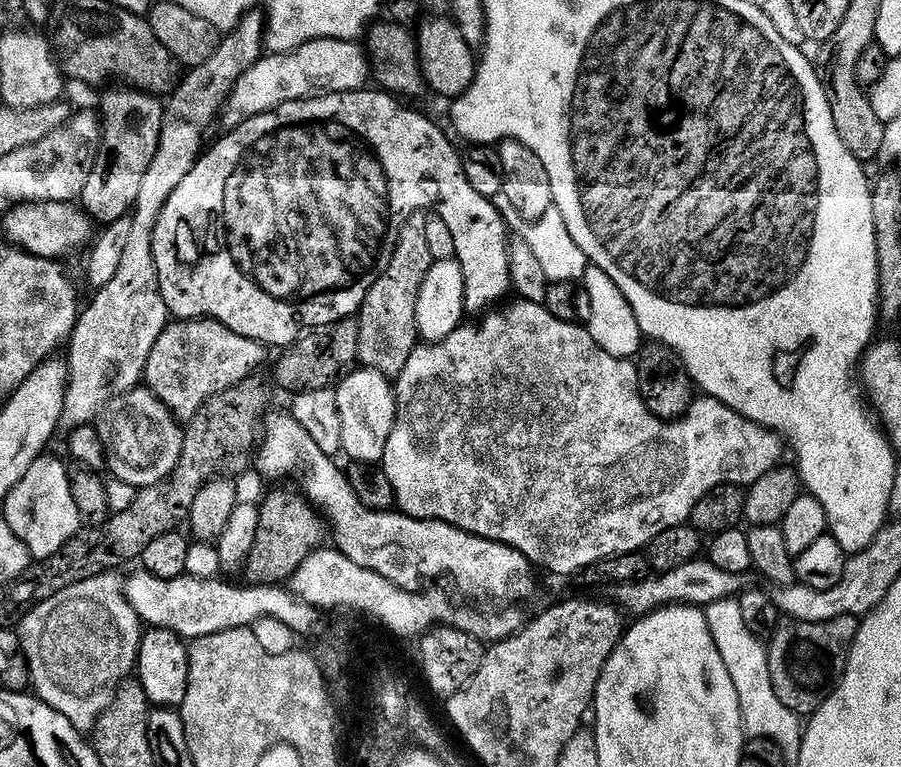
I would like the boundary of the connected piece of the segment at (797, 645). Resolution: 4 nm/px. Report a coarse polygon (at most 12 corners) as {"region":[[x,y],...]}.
{"region":[[855,616],[784,618],[766,647],[782,706],[807,718],[836,689]]}

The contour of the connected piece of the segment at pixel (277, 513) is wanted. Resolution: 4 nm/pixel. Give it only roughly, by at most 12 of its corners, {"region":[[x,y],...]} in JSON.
{"region":[[277,485],[258,506],[248,584],[278,584],[322,543],[323,519]]}

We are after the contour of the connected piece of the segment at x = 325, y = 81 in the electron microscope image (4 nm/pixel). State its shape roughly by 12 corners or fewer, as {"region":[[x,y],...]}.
{"region":[[317,36],[261,55],[232,85],[237,117],[357,91],[359,43]]}

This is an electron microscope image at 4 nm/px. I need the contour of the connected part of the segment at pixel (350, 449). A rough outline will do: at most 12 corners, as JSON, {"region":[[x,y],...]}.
{"region":[[357,366],[334,388],[340,447],[376,464],[396,417],[389,377]]}

